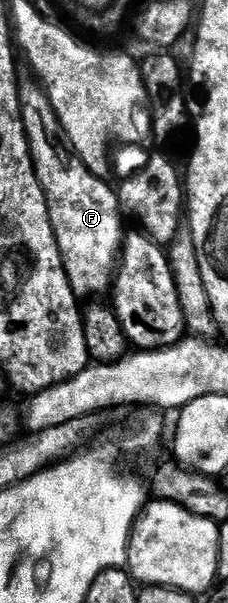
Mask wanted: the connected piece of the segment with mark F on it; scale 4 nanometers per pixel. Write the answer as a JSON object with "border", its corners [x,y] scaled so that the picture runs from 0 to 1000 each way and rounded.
{"border":[[[88,139],[83,163],[162,297],[206,325],[215,363],[232,370],[294,459],[333,493],[430,494],[452,489],[434,486],[491,478],[539,411],[548,378],[522,322],[491,308],[487,313],[469,308],[456,295],[408,290],[408,284],[355,270],[285,224],[285,211],[268,211],[268,197],[250,197],[250,184],[232,184],[232,171],[215,171],[202,154],[167,139]]]}

